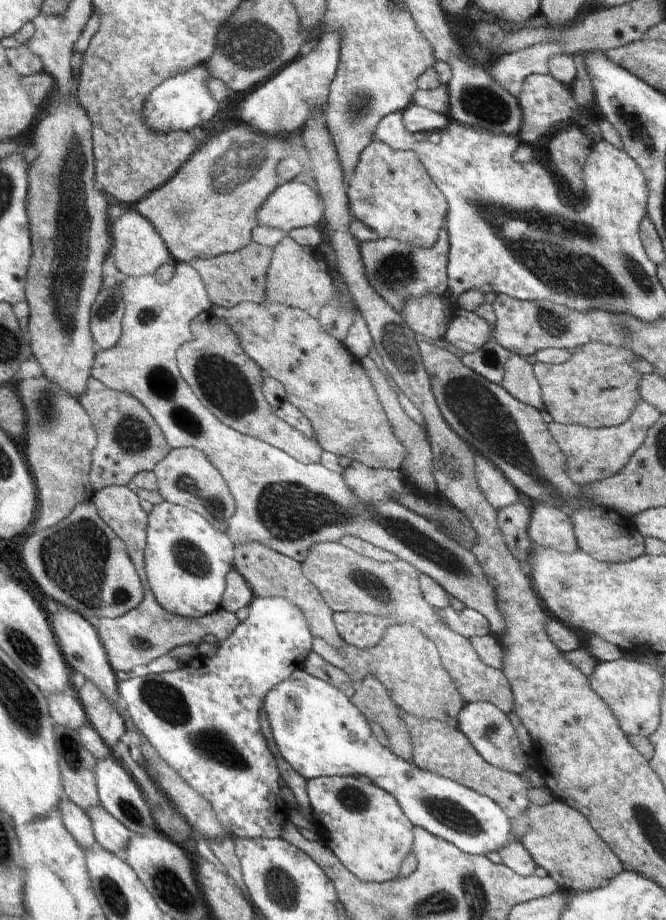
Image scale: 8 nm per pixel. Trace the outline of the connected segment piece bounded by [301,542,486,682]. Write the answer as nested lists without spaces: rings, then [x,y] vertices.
[[[339,542],[316,543],[308,549],[307,557],[301,562],[301,569],[304,576],[316,586],[320,591],[324,602],[335,613],[343,613],[352,611],[372,616],[379,616],[388,619],[392,623],[411,624],[420,632],[423,632],[439,650],[441,663],[444,670],[451,676],[452,680],[460,680],[462,682],[462,672],[476,672],[478,664],[482,668],[486,668],[482,659],[478,656],[472,643],[463,636],[456,634],[450,630],[443,621],[437,616],[437,610],[450,607],[445,590],[432,580],[428,575],[422,574],[419,570],[405,560],[398,559],[393,563],[381,563],[357,554],[356,551],[349,549],[347,546]]]

